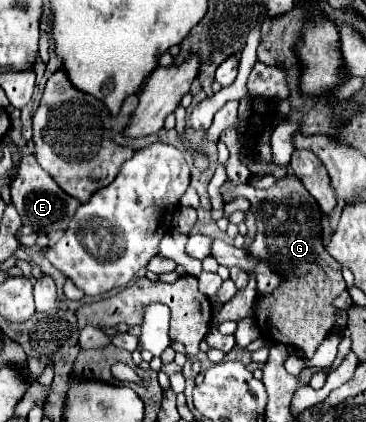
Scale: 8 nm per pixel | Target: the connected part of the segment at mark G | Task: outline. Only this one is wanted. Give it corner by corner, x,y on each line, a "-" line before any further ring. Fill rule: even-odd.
287,173
277,179
277,185
271,189
253,189
243,183
235,189
229,189
229,181
223,185
225,191
245,195
251,201
251,211
257,217
257,237
251,245
251,253
257,257
269,257
271,267
277,273
283,273
287,281
275,289
275,293
261,295
255,305
255,319
265,341
279,341
283,345
295,345
305,351
305,357
313,357
327,329
335,327
335,307
331,301
347,289
341,277
341,265
325,251
321,239
321,213
315,205
309,191
295,177

